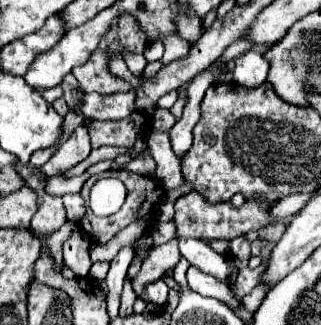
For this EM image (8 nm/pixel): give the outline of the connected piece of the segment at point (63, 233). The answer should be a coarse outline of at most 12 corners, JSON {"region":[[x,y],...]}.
{"region":[[72,222],[48,238],[48,256],[54,270],[62,270],[62,242],[70,236]]}

